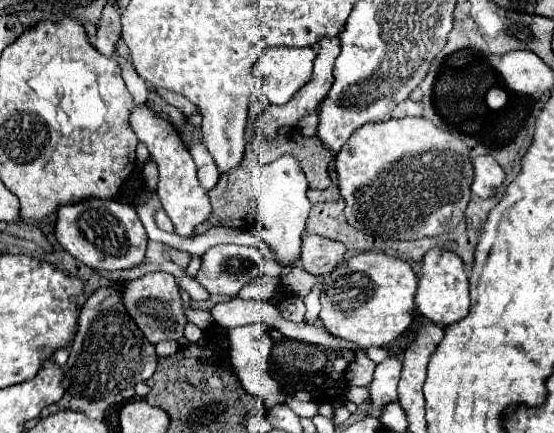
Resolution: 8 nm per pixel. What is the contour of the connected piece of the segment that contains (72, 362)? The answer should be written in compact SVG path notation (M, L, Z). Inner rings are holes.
M125 281L111 283L103 289L97 289L83 305L77 321L77 337L69 351L69 361L65 365L65 377L71 387L73 397L85 397L89 401L105 401L119 395L119 381L113 377L129 377L129 387L147 381L157 369L155 347L139 331L137 323L127 315L123 307L123 289Z

